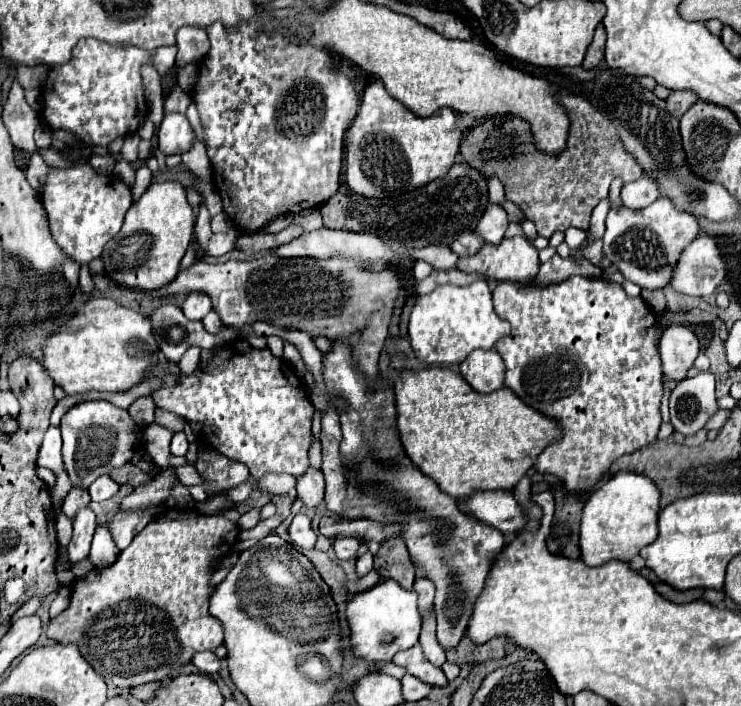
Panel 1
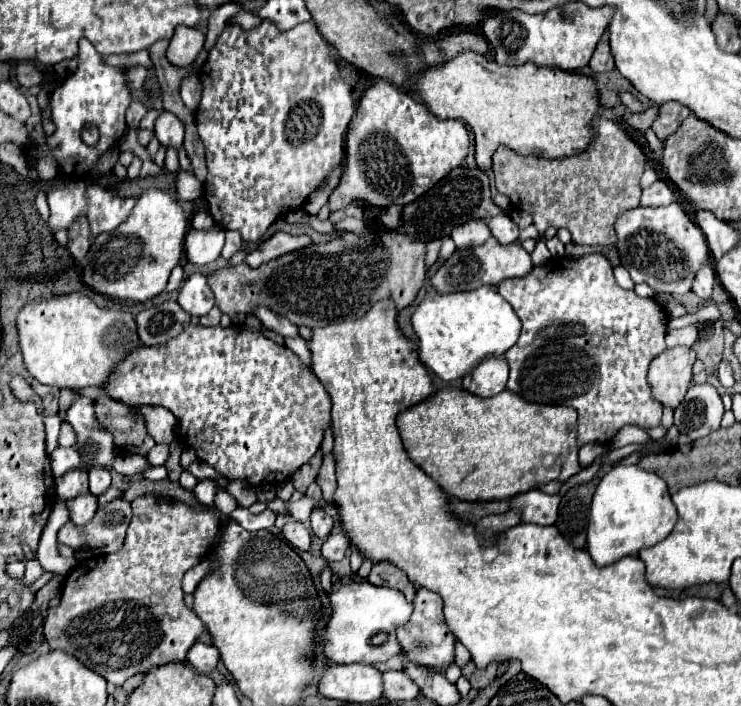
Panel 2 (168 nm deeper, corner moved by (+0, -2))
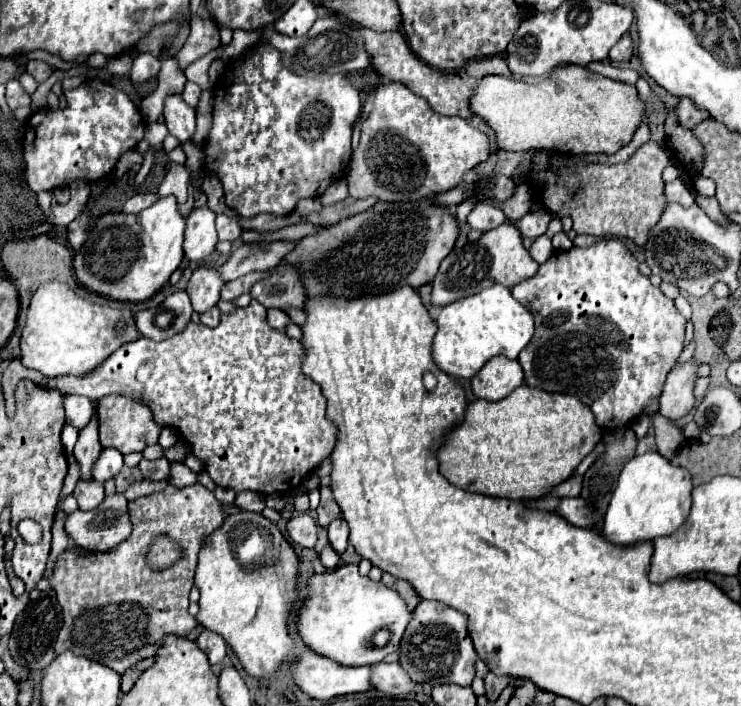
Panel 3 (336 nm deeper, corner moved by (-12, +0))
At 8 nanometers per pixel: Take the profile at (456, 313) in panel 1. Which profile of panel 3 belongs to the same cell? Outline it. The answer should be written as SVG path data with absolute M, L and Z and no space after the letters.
M490 286L486 290L482 290L480 294L456 300L448 306L444 306L440 310L438 316L438 332L434 336L434 344L432 344L432 360L434 364L446 372L448 376L454 378L474 378L474 374L494 356L506 356L510 360L516 360L520 350L530 342L532 334L534 334L534 316L528 308L524 308L518 300L514 300L514 296L510 294L510 290L506 286Z

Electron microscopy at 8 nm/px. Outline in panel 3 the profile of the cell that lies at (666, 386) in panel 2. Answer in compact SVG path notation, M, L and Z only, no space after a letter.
M690 360L682 366L674 366L664 384L660 396L660 414L670 422L686 416L694 408L694 382L698 362Z

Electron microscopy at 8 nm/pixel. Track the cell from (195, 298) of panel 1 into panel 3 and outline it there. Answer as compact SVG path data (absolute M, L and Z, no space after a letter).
M196 268L186 286L186 294L190 296L192 308L198 314L202 314L202 312L210 310L212 306L216 306L216 302L220 300L222 284L224 282L220 280L220 276L216 276L216 270Z

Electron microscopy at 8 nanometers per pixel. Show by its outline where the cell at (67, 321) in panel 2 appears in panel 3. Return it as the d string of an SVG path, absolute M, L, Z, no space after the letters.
M46 282L32 296L26 326L20 336L20 360L26 368L38 370L48 378L64 374L82 376L138 336L130 310L98 306L78 296L64 282Z

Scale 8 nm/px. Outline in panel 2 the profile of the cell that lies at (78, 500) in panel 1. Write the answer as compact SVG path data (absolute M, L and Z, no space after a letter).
M70 470L62 478L56 478L56 492L64 500L88 494L88 474L82 470Z

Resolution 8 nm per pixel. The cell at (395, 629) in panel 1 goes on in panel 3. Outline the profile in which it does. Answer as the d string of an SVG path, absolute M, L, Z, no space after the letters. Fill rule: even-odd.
M342 564L308 578L306 596L296 614L296 630L312 652L332 658L340 666L370 666L398 650L410 618L412 612L396 590L386 588L382 582L372 582L368 576L360 576L358 564ZM382 628L390 632L390 640L386 646L376 648L372 646L372 636Z

